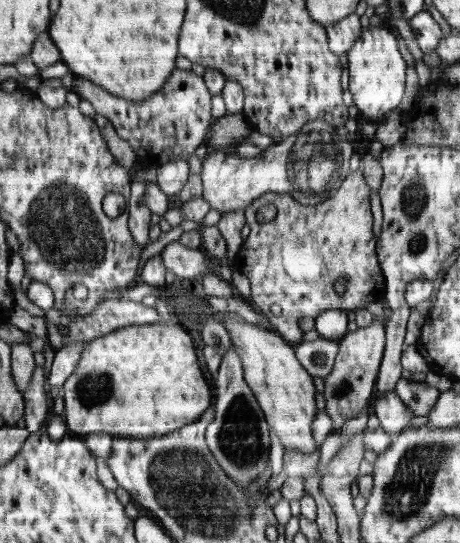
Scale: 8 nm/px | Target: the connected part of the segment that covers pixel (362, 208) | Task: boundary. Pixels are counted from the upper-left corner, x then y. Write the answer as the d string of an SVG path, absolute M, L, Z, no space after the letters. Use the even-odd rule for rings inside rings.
M361 169L350 172L341 187L331 198L311 206L297 202L291 195L269 192L256 198L244 208L249 235L243 241L241 250L234 256L233 268L245 274L250 280L249 300L275 330L292 345L303 342L302 334L324 311L341 310L349 312L363 309L368 302L379 302L385 297L384 274L376 255L376 240L373 235L373 217L369 203L370 188ZM268 203L275 204L277 213L273 220L257 221L257 211ZM346 278L344 294L335 291L335 282Z

